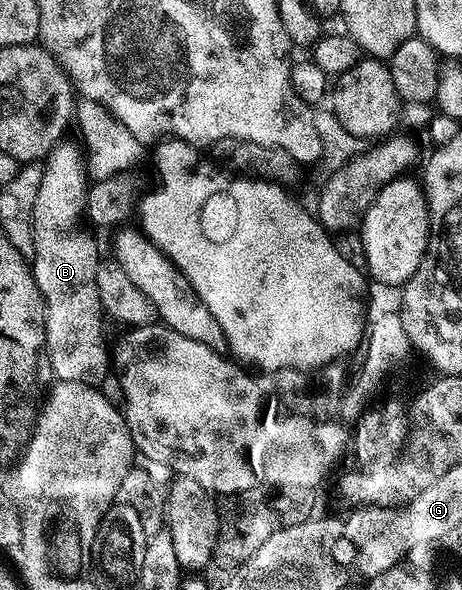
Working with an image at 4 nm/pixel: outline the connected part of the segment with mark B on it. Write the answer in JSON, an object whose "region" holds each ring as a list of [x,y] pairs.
{"region":[[[61,141],[43,160],[38,197],[34,197],[32,210],[35,255],[31,256],[30,266],[44,299],[47,366],[52,366],[57,380],[100,385],[108,375],[108,367],[110,371],[110,351],[104,348],[106,316],[100,308],[96,284],[102,254],[95,237],[79,227],[90,186],[90,178],[84,172],[86,155],[81,148],[80,151],[74,144]]]}

